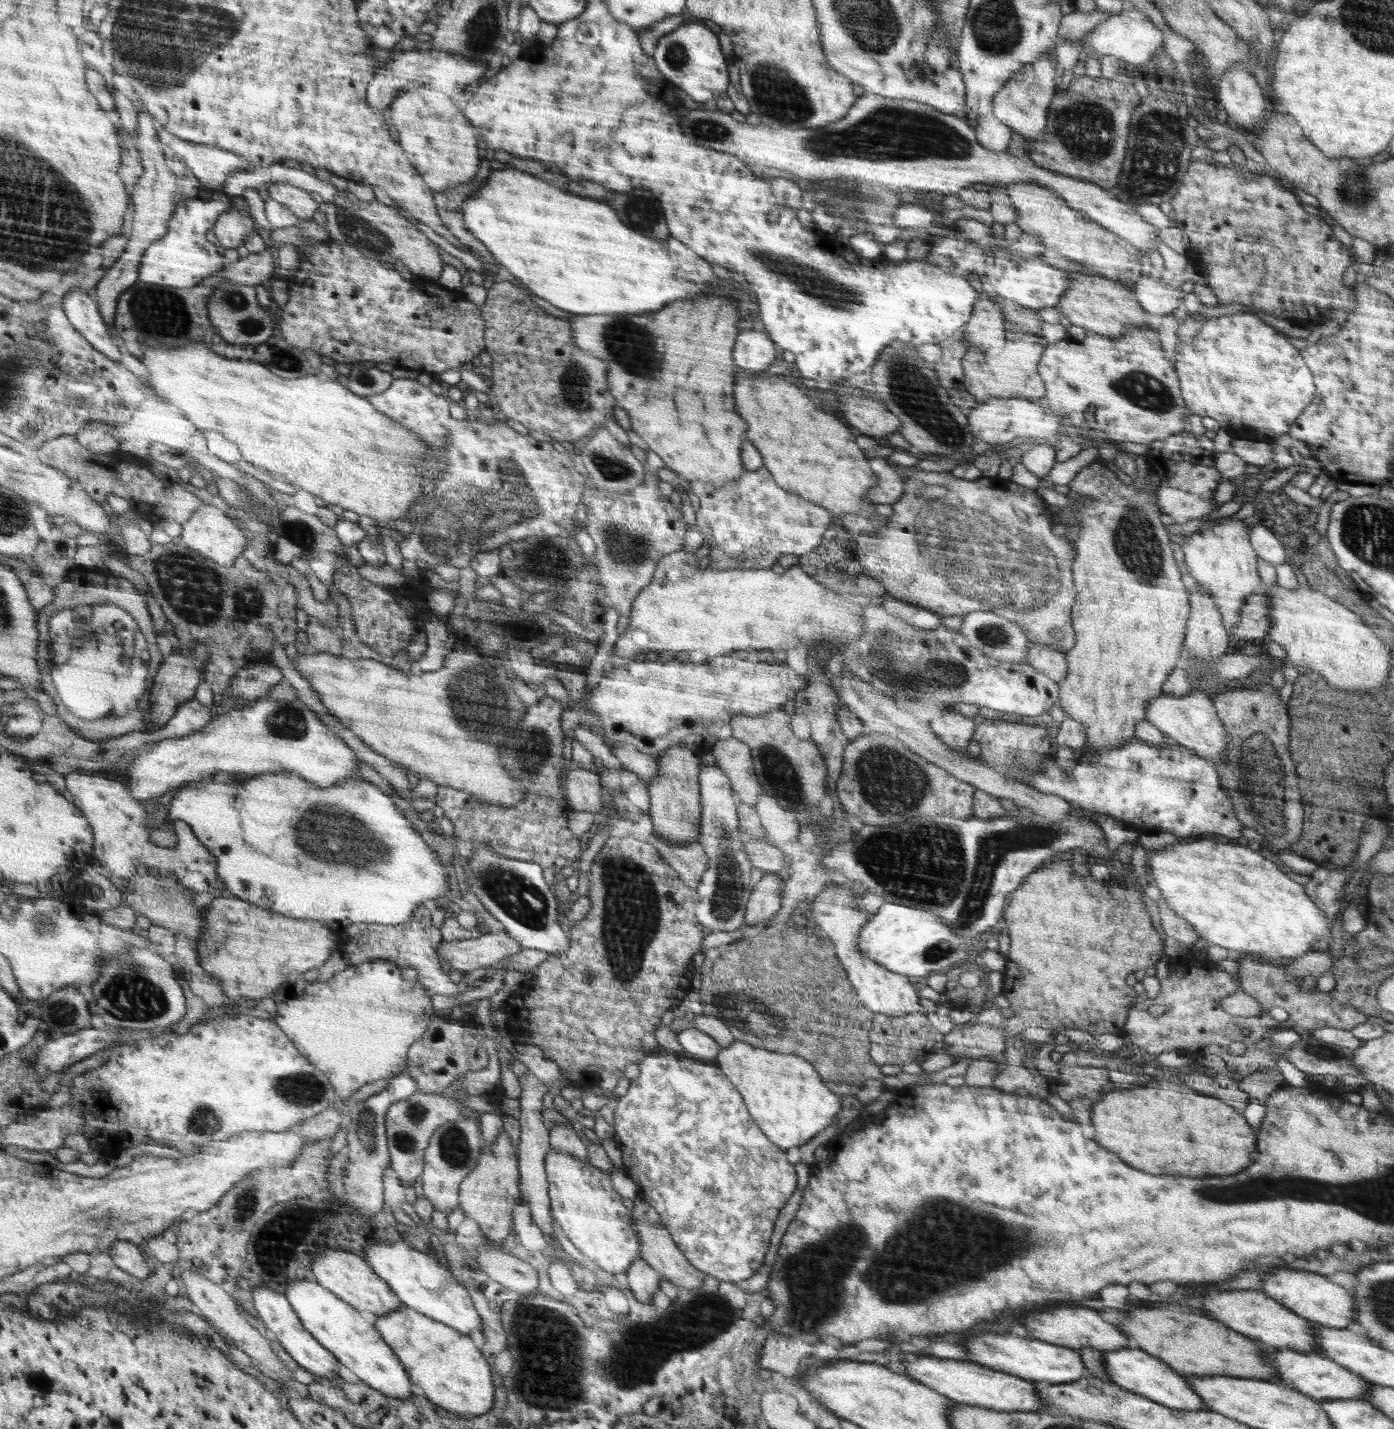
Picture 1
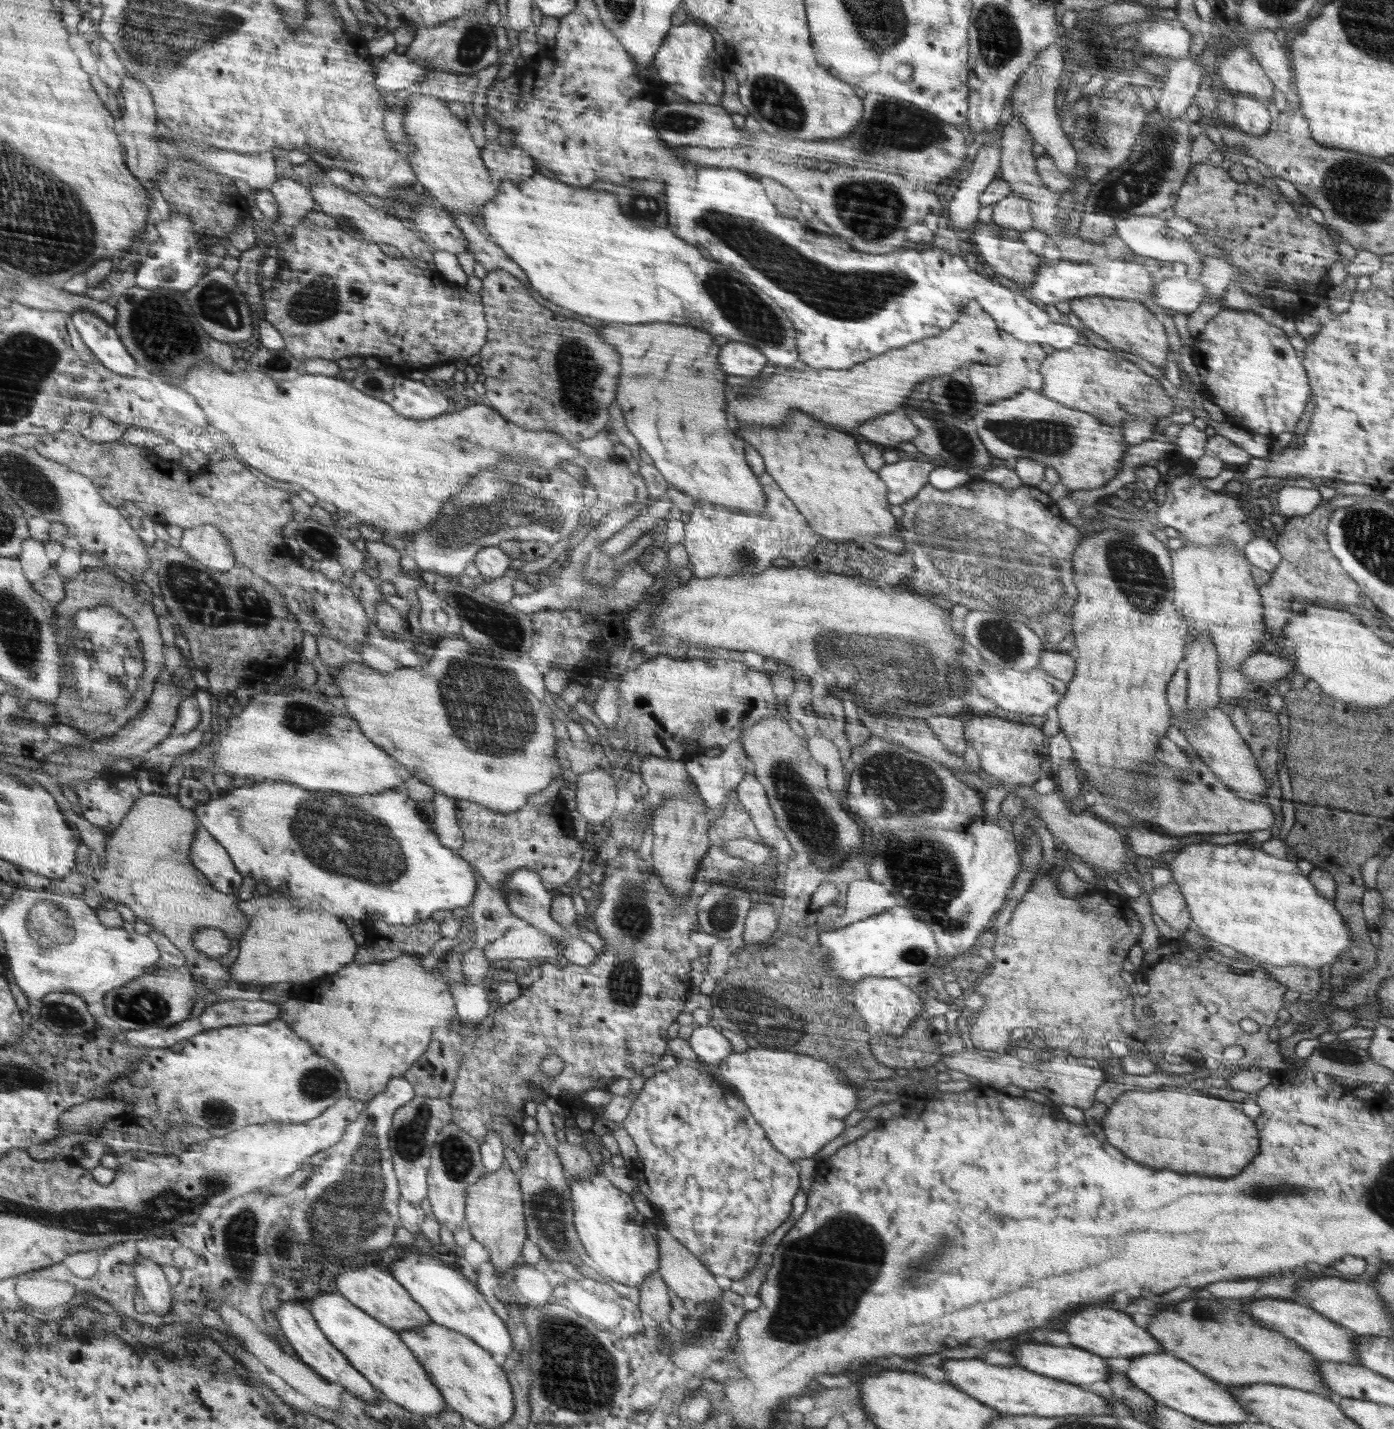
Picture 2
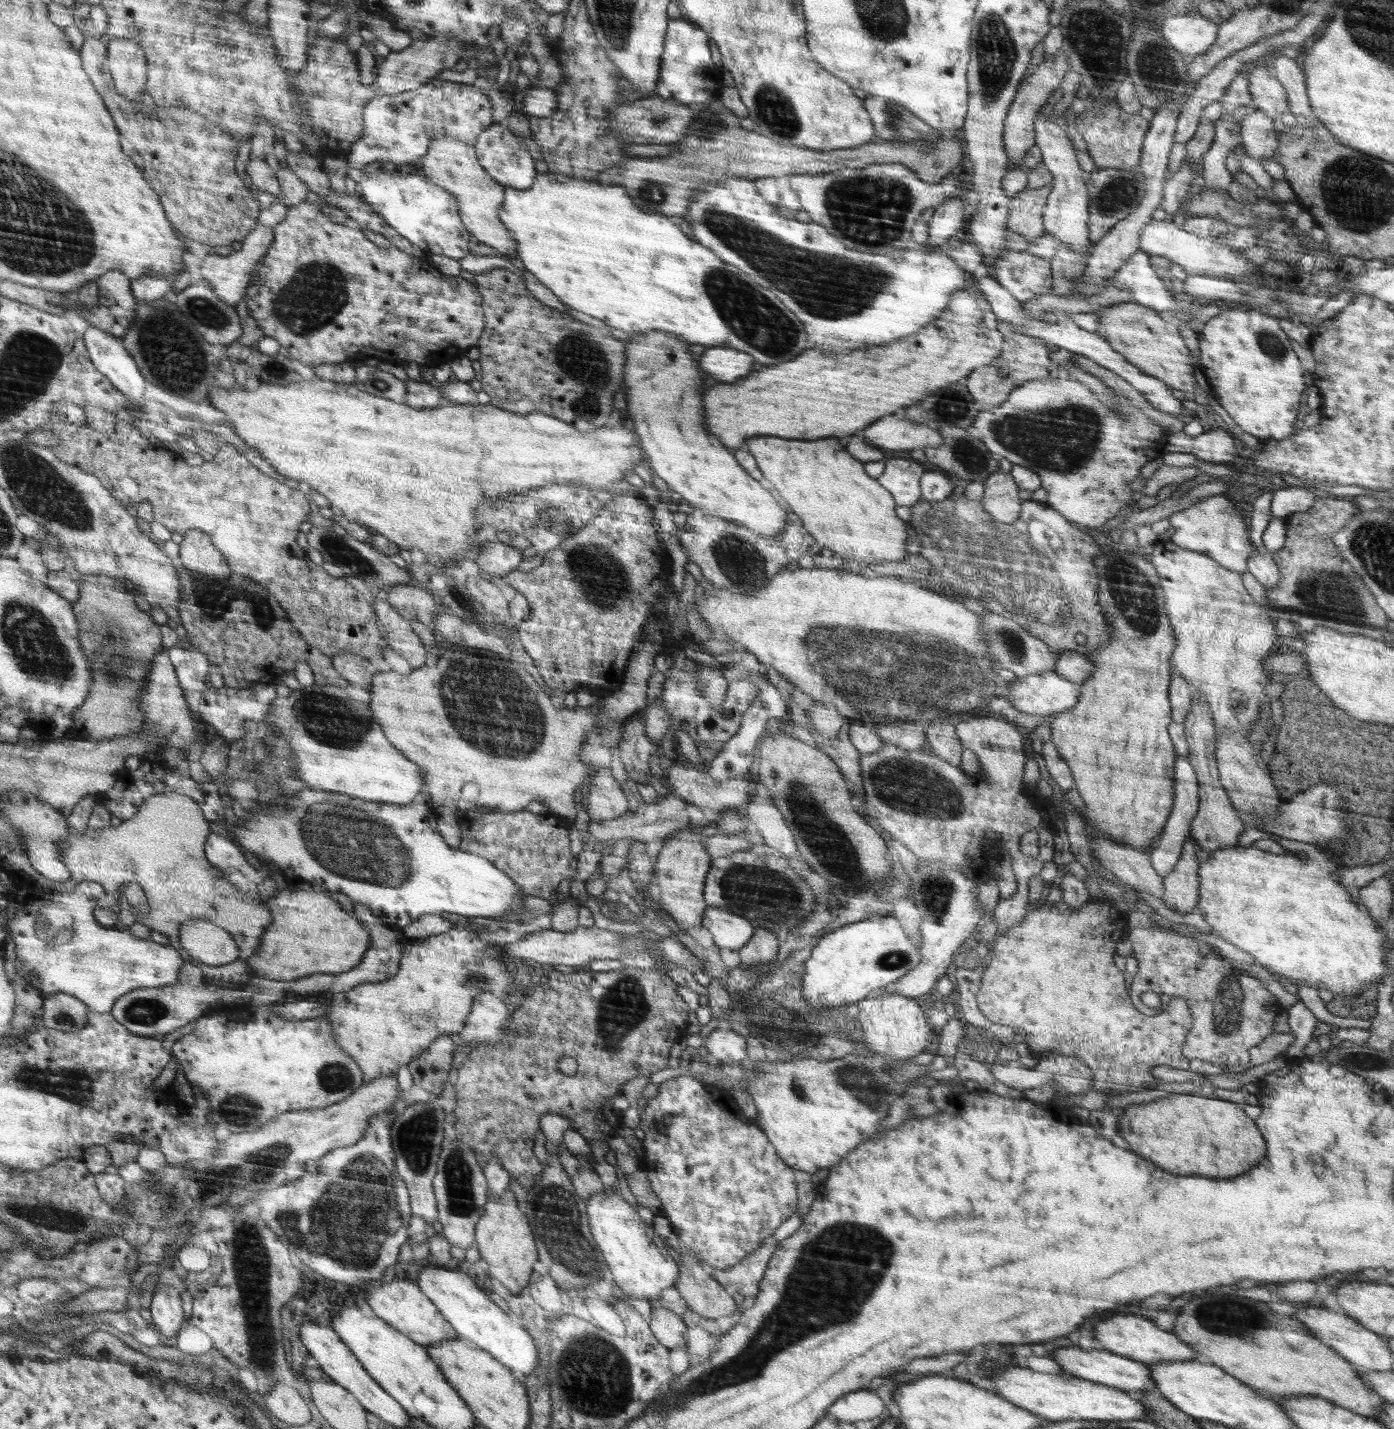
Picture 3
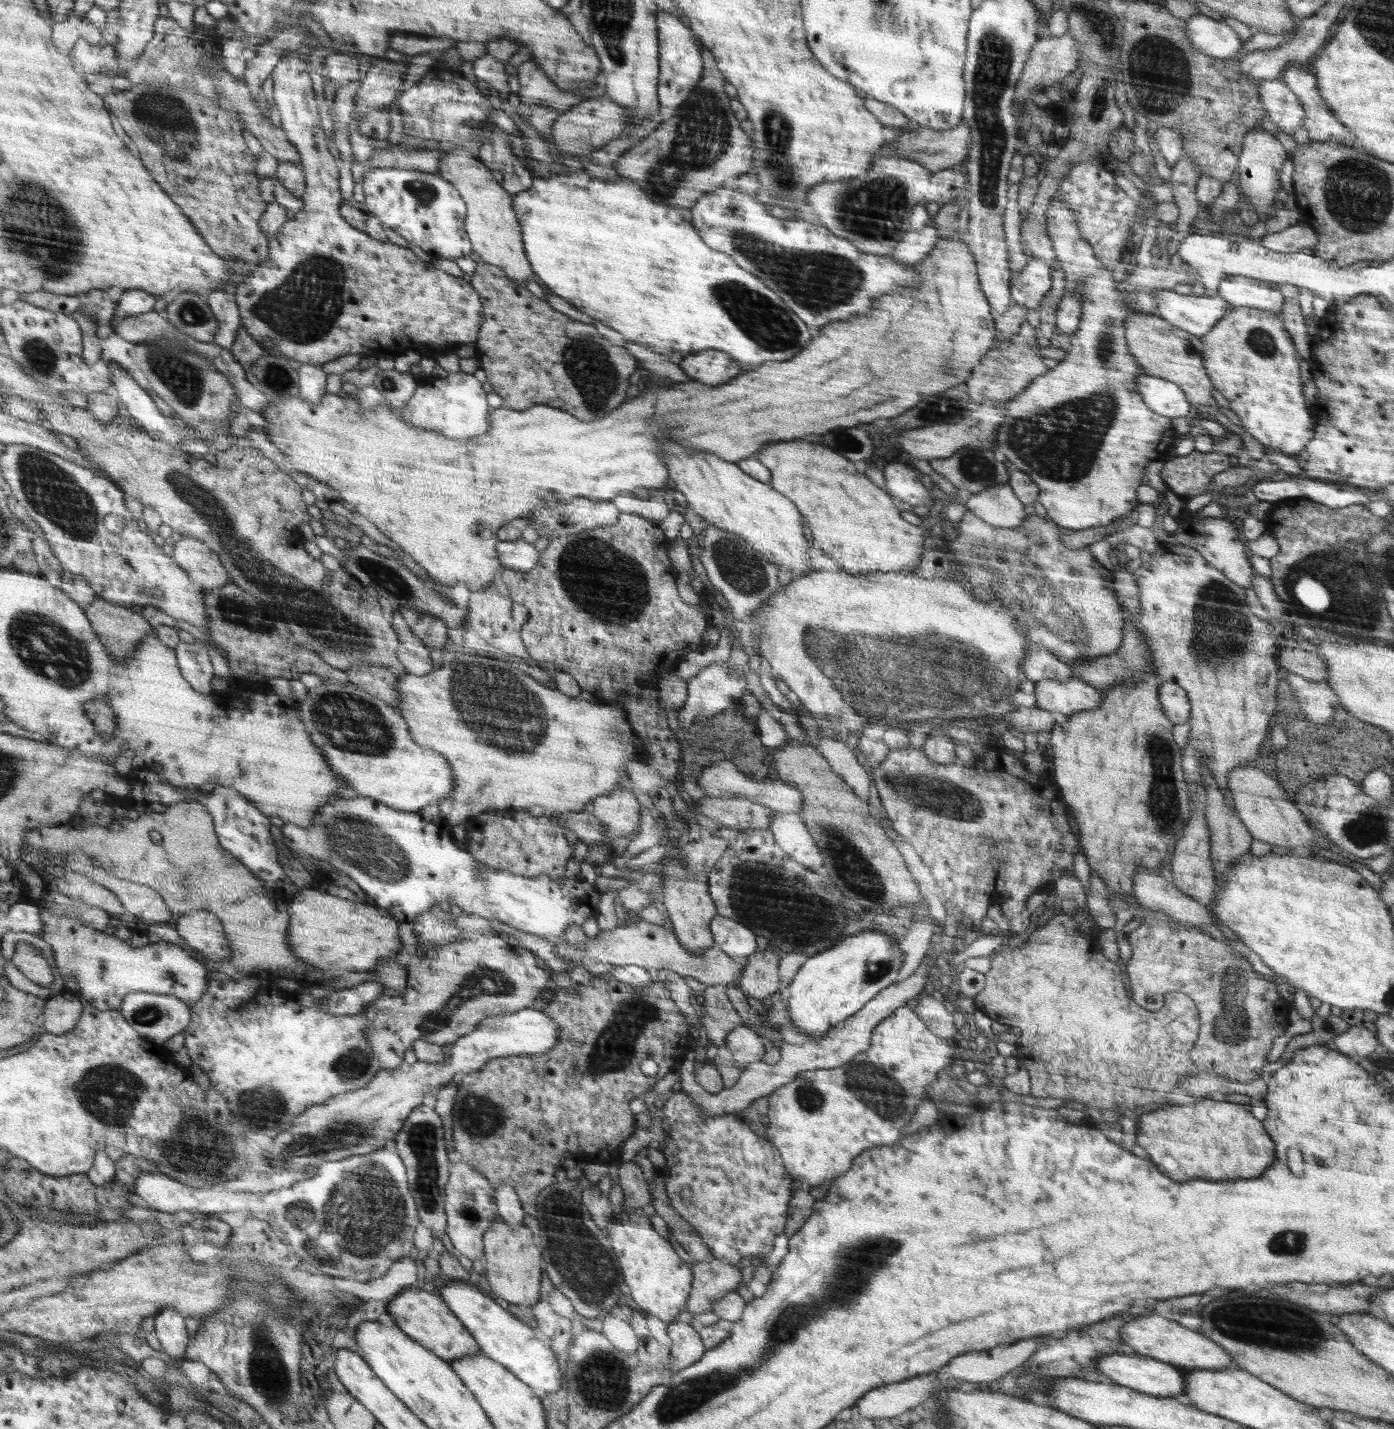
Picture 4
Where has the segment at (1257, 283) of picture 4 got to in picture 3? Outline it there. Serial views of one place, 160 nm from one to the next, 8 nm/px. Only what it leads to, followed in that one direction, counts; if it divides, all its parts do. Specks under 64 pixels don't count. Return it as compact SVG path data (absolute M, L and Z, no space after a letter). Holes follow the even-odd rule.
M1190 275L1188 280L1184 280L1182 292L1193 298L1207 298L1208 300L1216 301L1224 299L1241 301L1242 296L1249 290L1242 290L1236 286L1236 282L1230 278L1209 277L1202 275Z

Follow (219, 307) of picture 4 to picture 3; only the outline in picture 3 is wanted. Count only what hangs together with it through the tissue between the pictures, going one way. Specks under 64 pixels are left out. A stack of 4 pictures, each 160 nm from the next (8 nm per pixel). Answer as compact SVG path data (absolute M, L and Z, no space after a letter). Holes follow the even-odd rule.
M258 223L256 229L253 229L249 237L242 241L242 249L230 256L219 256L211 252L201 265L201 274L204 280L210 281L210 284L217 290L217 293L232 308L238 308L241 298L244 296L247 287L250 285L250 276L255 267L258 267L260 260L266 255L266 251L274 241L274 229Z

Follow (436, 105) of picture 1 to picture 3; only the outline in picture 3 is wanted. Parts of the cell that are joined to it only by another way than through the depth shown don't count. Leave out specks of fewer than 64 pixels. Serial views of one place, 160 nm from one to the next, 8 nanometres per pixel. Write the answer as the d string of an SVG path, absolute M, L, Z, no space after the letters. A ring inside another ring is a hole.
M432 137L427 153L417 164L430 183L457 196L461 221L467 232L478 239L478 243L489 246L502 255L518 254L518 242L514 244L514 236L501 221L501 210L498 210L504 200L504 188L496 180L492 180L493 176L486 172L485 167L478 164L472 145L450 137Z

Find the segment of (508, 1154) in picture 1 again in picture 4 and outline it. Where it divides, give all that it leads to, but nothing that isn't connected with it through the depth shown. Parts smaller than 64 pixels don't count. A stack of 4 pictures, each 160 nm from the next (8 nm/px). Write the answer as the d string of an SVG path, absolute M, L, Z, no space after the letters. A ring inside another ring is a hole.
M501 1218L494 1222L494 1230L486 1234L486 1260L483 1261L486 1277L493 1292L508 1303L532 1306L540 1298L544 1256L540 1256L540 1250L534 1244L534 1237L525 1224L514 1229Z

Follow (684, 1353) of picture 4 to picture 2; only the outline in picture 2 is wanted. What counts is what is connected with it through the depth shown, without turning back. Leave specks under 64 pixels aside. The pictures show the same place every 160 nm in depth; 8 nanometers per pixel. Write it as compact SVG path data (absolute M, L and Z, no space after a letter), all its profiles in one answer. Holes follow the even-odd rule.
M650 1274L650 1278L646 1278L642 1282L639 1290L639 1308L642 1313L646 1313L654 1319L657 1324L656 1328L659 1328L662 1321L669 1321L671 1291L667 1284L661 1280L659 1274Z

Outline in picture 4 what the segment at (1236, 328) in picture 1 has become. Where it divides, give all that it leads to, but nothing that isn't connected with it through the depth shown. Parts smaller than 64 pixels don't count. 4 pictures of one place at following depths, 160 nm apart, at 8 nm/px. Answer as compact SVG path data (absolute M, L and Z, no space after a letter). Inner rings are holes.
M1252 307L1232 308L1225 318L1199 337L1203 347L1201 357L1214 388L1229 400L1230 408L1238 415L1247 434L1251 434L1265 447L1281 450L1294 456L1309 444L1314 436L1312 412L1307 405L1300 383L1300 366L1294 356L1295 344L1288 336L1284 322L1278 314Z

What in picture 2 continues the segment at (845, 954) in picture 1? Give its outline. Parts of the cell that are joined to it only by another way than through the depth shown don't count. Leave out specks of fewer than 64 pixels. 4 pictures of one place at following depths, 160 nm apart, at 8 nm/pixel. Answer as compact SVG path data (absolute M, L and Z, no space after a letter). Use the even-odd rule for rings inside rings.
M866 977L864 980L856 981L854 984L854 998L862 1018L865 1018L869 1026L870 1034L875 1037L902 1037L909 1030L909 1026L917 1020L916 1016L922 1012L920 998L912 992L912 988L904 986L900 979L886 977Z

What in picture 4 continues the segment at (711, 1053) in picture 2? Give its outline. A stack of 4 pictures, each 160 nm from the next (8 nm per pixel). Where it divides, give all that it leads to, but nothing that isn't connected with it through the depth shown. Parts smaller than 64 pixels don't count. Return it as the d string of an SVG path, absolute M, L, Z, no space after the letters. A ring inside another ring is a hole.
M745 1026L733 1028L725 1036L725 1046L732 1052L733 1063L740 1066L760 1061L764 1056L765 1044L766 1040L760 1033Z

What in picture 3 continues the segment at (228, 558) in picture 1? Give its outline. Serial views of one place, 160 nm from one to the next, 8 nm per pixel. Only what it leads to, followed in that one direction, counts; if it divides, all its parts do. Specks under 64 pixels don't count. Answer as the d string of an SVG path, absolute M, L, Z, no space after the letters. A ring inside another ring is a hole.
M194 529L185 534L180 555L178 563L194 573L204 573L216 580L233 576L234 570L226 555L214 544L213 536L203 530Z

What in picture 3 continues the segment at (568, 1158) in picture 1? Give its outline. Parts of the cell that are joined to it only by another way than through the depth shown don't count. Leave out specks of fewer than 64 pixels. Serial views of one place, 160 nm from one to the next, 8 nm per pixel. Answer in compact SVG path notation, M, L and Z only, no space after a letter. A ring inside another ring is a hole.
M616 1191L592 1194L586 1204L590 1234L593 1234L615 1284L627 1295L636 1295L657 1304L663 1290L676 1286L681 1278L681 1267L668 1253L660 1236L654 1234L652 1224L640 1220L638 1212Z

